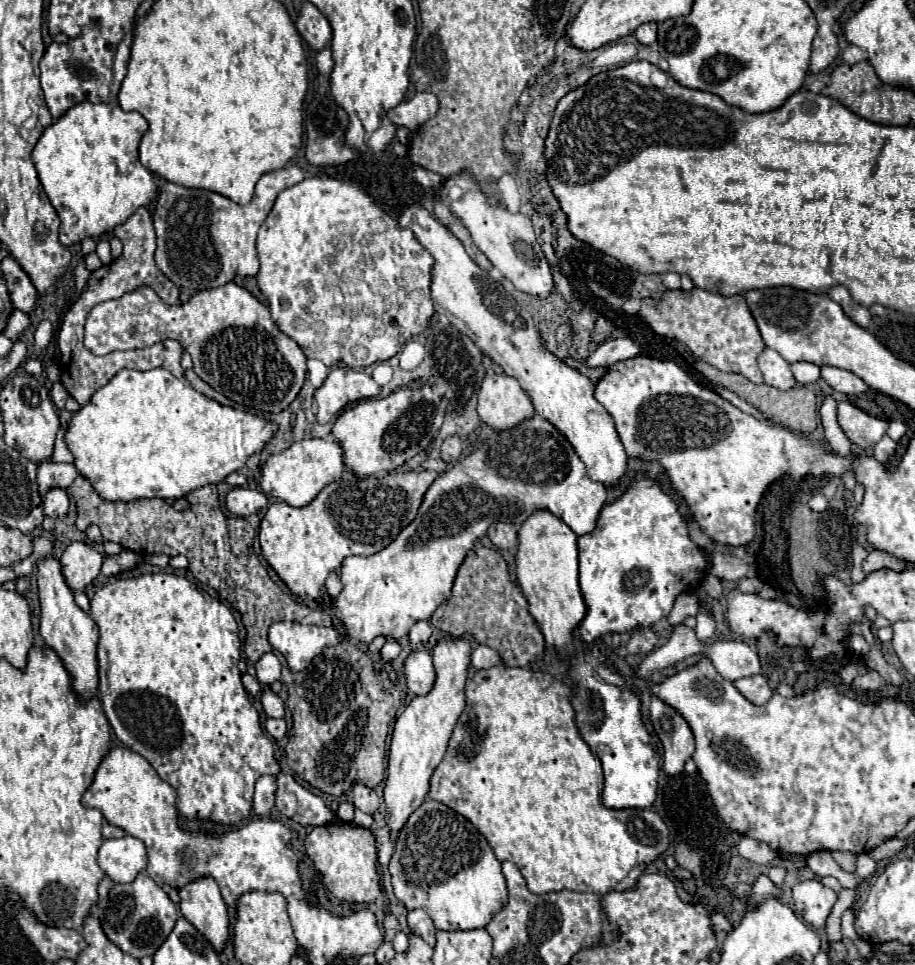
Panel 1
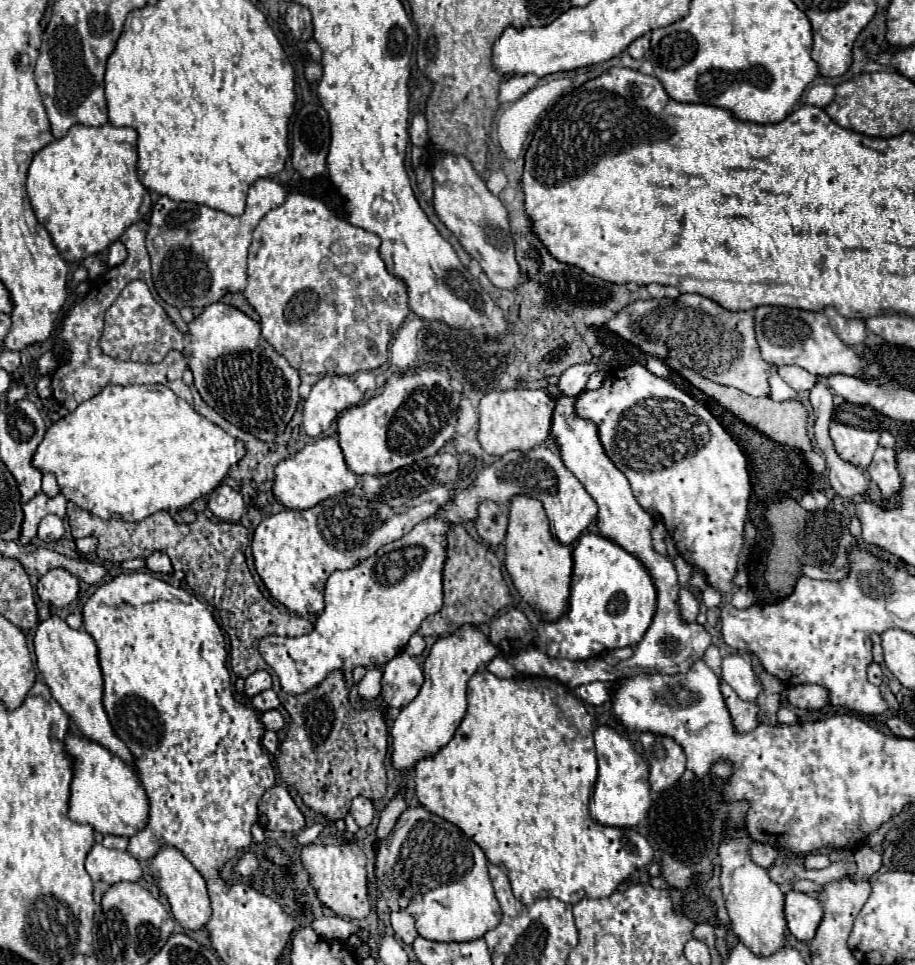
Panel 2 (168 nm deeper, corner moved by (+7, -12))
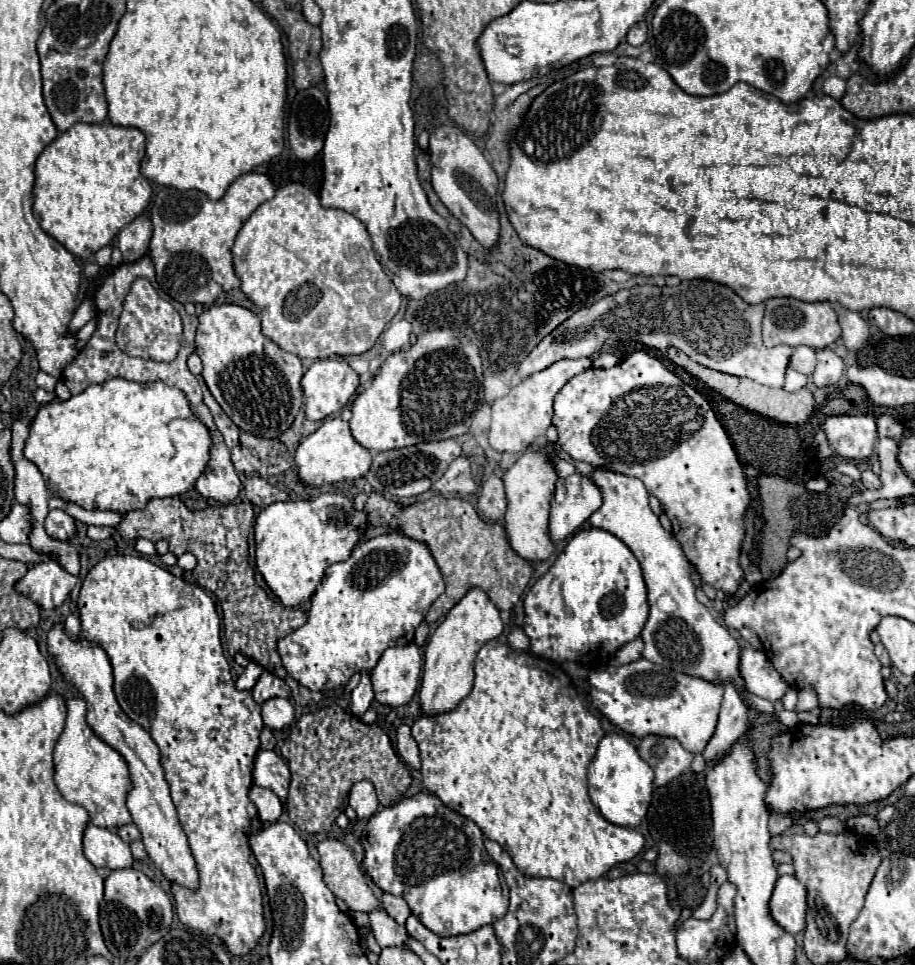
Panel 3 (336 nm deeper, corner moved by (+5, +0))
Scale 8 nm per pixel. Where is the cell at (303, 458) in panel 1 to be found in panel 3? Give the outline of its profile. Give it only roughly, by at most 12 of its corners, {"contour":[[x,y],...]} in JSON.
{"contour":[[327,419],[295,451],[311,487],[365,477],[371,451],[345,419]]}

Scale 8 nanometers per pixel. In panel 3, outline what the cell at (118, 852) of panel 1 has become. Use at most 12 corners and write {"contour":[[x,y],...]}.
{"contour":[[93,823],[83,853],[95,867],[133,865],[129,845]]}

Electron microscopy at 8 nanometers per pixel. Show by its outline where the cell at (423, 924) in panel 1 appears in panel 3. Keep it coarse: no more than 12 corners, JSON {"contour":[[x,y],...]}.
{"contour":[[383,893],[385,913],[399,925],[411,915],[403,897]]}

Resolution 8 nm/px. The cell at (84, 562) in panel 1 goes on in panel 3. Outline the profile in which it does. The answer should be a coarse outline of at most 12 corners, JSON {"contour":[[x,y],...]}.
{"contour":[[57,561],[33,565],[15,589],[43,609],[59,607],[77,577]]}

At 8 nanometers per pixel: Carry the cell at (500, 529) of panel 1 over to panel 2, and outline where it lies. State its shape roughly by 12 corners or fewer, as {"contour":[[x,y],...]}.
{"contour":[[481,503],[479,537],[493,549],[505,539],[509,509]]}

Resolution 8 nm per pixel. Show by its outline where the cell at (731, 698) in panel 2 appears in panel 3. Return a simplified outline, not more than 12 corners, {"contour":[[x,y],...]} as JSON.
{"contour":[[727,683],[719,723],[701,753],[717,761],[747,731],[747,707]]}

